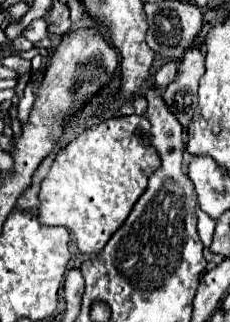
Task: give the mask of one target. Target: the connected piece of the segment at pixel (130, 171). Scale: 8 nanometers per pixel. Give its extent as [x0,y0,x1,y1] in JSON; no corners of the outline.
[39,115,159,255]

